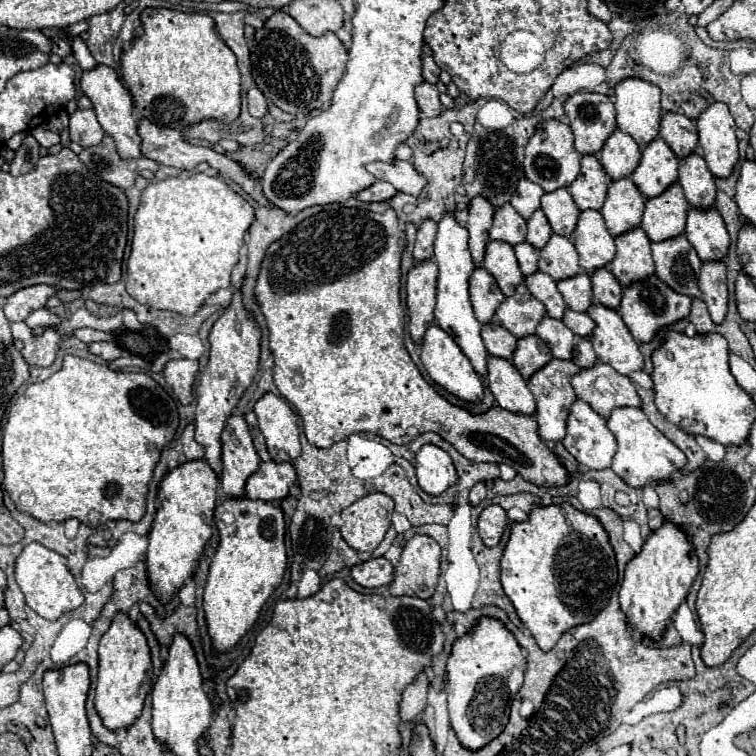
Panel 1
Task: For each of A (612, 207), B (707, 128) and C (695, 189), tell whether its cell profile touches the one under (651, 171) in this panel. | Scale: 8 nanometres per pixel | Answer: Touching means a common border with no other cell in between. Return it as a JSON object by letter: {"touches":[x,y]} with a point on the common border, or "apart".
{"A":{"touches":[638,188]},"B":"apart","C":{"touches":[678,170]}}

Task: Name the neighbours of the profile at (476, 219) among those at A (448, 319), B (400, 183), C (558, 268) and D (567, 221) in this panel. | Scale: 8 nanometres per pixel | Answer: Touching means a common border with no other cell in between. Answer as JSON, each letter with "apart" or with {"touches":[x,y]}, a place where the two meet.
{"A":{"touches":[469,247]},"B":"apart","C":"apart","D":"apart"}

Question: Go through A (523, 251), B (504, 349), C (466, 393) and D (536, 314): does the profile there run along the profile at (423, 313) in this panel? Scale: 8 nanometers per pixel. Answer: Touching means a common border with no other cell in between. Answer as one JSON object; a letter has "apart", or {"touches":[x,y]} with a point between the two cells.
{"A":"apart","B":"apart","C":{"touches":[426,330]},"D":"apart"}

